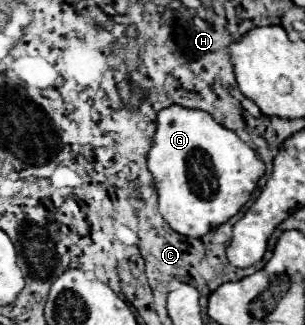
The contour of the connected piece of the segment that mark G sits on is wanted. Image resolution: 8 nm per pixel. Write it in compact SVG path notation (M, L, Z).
M169 106L157 114L157 134L149 152L149 170L155 176L161 216L175 232L187 238L203 238L243 208L255 192L259 178L265 174L265 164L253 148L249 148L235 132L217 124L211 114L203 110L187 110L183 106Z

